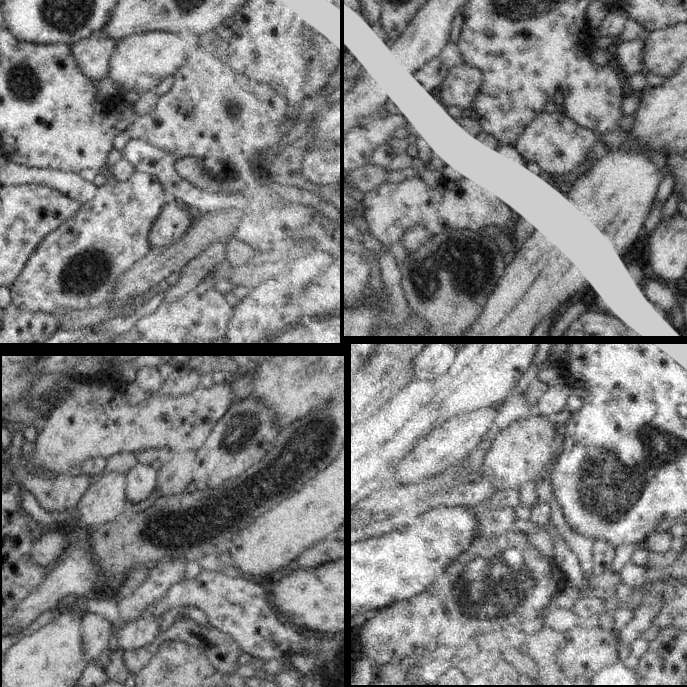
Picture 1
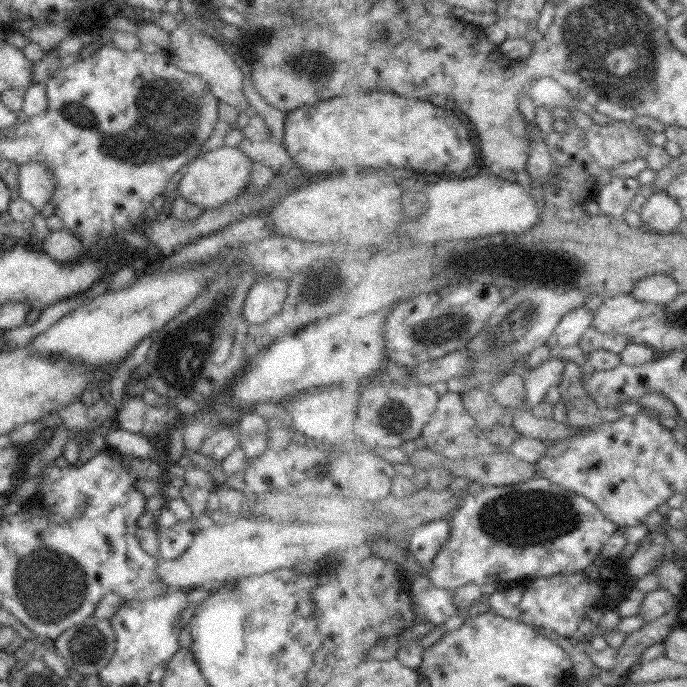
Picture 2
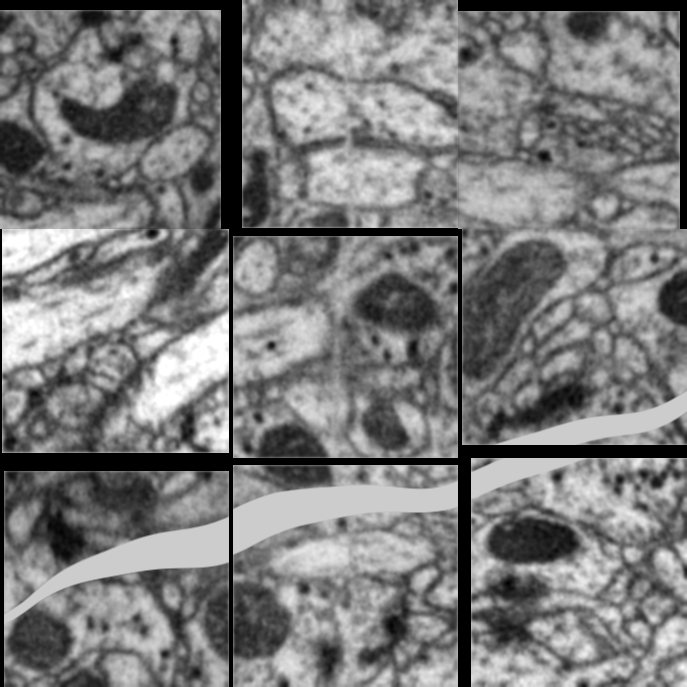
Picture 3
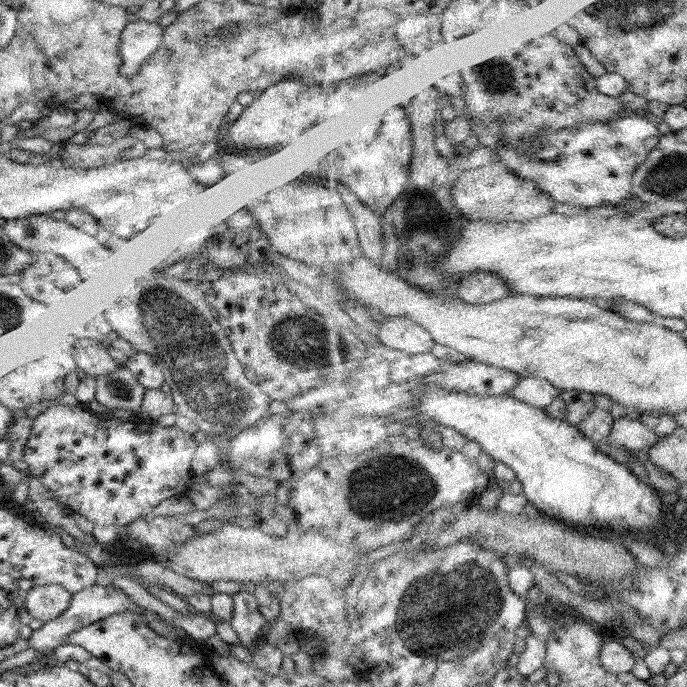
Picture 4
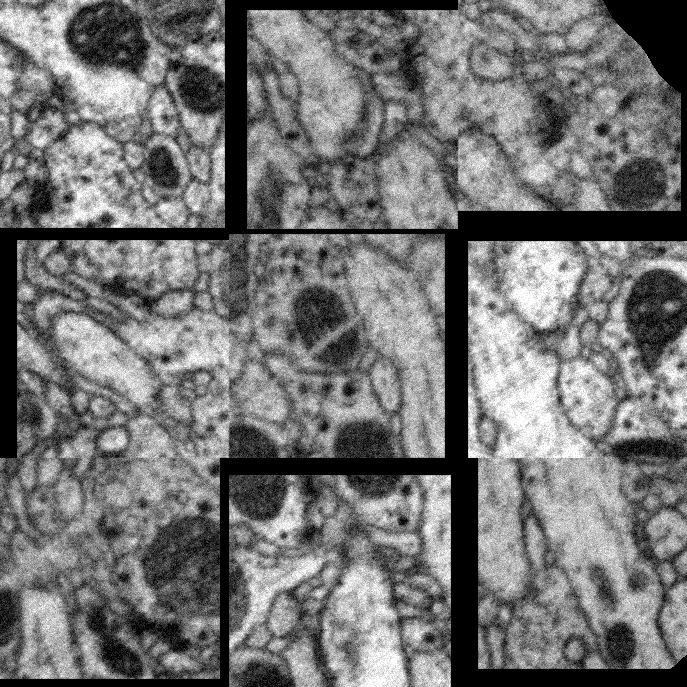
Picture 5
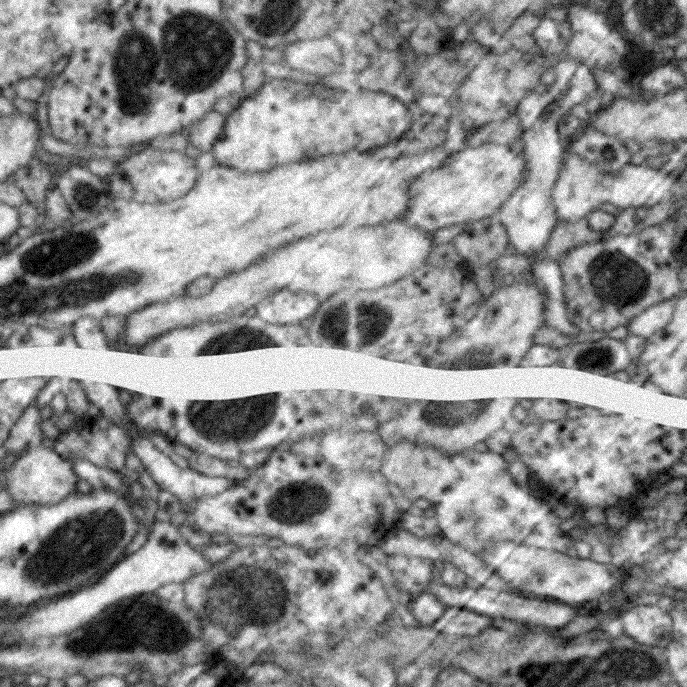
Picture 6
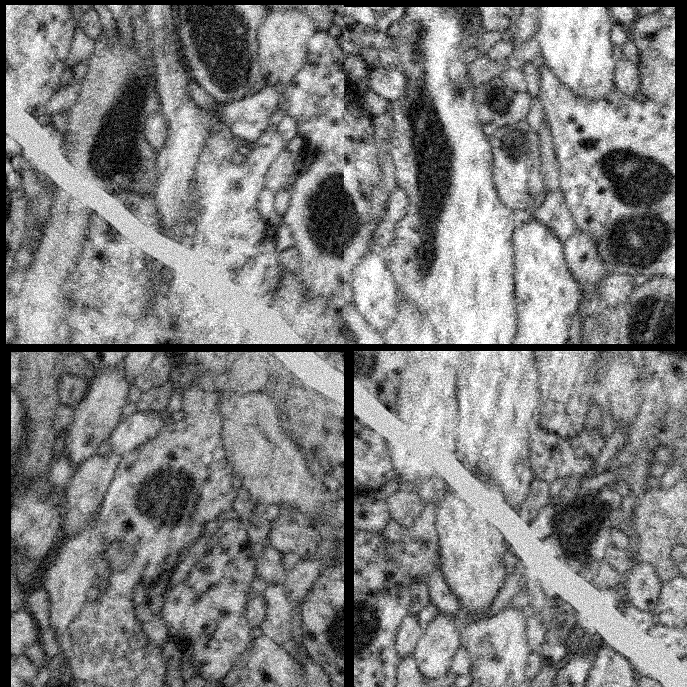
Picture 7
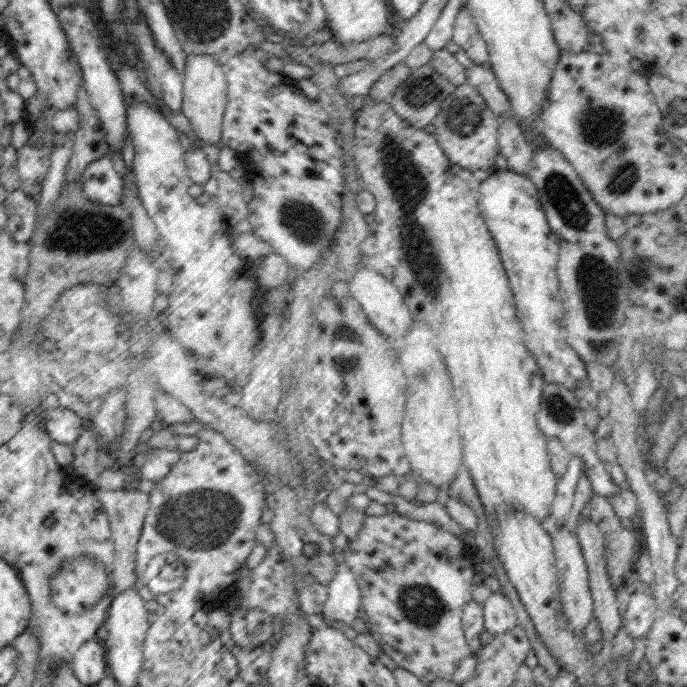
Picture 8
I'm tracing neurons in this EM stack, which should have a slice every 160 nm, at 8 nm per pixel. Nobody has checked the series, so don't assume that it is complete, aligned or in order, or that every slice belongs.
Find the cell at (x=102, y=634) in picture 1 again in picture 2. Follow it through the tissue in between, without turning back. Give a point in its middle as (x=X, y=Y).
(x=662, y=214)

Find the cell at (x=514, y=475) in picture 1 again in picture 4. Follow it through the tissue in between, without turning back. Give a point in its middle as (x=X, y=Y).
(x=490, y=195)

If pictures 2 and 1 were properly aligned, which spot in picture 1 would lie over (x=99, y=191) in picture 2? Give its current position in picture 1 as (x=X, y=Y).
(x=632, y=384)

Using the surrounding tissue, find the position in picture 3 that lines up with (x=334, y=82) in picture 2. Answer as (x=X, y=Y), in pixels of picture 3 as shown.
(x=328, y=54)

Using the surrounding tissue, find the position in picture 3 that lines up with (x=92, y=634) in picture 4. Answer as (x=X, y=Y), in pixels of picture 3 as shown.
(x=633, y=665)

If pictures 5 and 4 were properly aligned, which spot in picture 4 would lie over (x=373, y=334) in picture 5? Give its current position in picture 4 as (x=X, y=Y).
(x=351, y=316)

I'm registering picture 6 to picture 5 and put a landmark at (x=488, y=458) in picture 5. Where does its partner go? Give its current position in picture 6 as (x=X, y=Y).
(x=162, y=313)

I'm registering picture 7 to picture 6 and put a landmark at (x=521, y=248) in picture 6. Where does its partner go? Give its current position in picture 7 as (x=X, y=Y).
(x=399, y=545)

